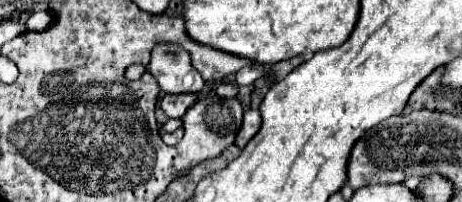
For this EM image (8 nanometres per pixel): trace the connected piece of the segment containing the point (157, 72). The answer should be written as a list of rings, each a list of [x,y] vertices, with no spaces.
[[[157,43],[147,71],[157,79],[163,93],[199,93],[205,85],[191,65],[191,55],[177,43]]]

